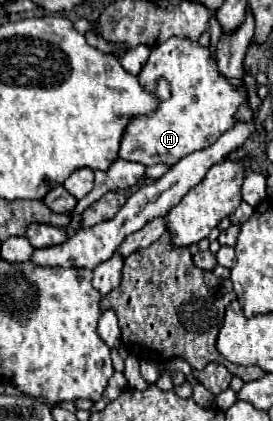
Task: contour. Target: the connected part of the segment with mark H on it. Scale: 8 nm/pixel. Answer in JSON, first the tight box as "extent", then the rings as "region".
{"extent":[120,37,246,167],"region":[[[172,37],[152,47],[150,59],[140,71],[140,83],[152,91],[160,77],[176,83],[176,87],[172,85],[170,99],[160,103],[154,115],[136,117],[128,123],[120,143],[120,159],[136,161],[146,167],[156,163],[176,165],[184,155],[210,147],[224,131],[228,131],[228,127],[234,127],[234,113],[240,103],[246,101],[244,87],[236,91],[234,87],[228,87],[226,79],[220,79],[210,49],[200,47],[190,39]]]}

